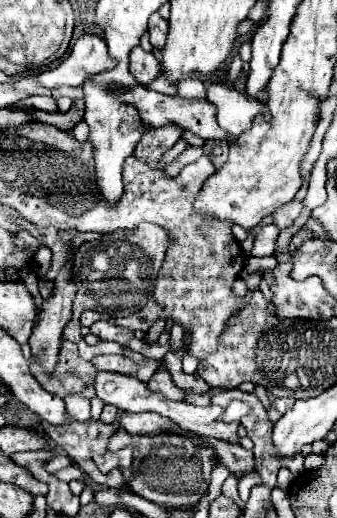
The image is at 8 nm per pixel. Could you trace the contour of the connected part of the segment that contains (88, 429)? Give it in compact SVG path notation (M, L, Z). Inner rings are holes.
M66 416L66 424L60 424L60 426L48 424L48 422L44 422L44 420L40 420L40 422L42 422L42 428L44 428L44 434L50 436L50 438L72 458L72 462L74 462L80 470L84 470L96 484L108 486L108 488L122 488L122 486L124 486L124 478L122 478L122 474L120 474L118 470L114 470L114 472L110 472L110 474L102 474L102 472L96 468L94 460L92 460L92 452L106 452L108 440L110 440L110 436L116 432L116 426L114 426L114 424L104 424L104 422L100 422L100 420L78 422L78 420L70 418L70 416Z

